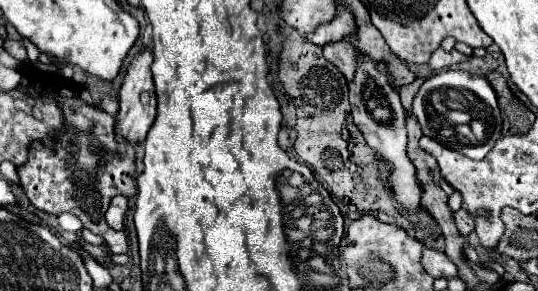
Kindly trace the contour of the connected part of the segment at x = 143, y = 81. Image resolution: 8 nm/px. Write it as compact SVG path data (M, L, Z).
M149 48L137 52L125 72L123 84L119 88L119 114L117 114L117 134L125 140L129 140L133 146L141 140L145 140L155 116L157 116L157 98L153 88L153 76L151 76L151 62L153 54Z

